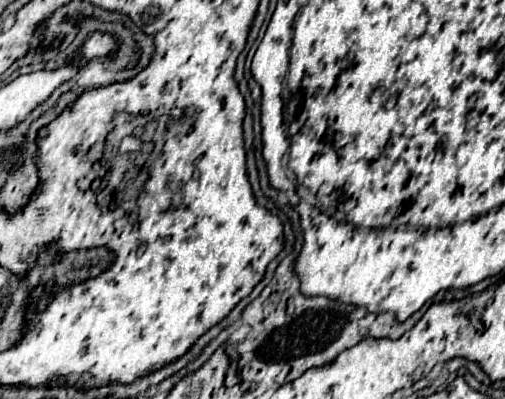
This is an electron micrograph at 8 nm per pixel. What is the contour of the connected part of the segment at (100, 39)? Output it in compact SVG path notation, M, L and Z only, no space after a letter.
M92 34L90 40L82 46L80 54L84 56L84 60L90 60L90 58L96 58L96 56L108 56L116 50L116 44L112 40L110 34Z

